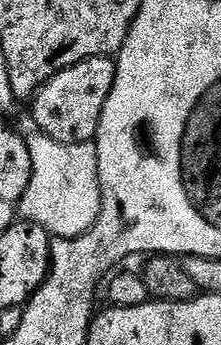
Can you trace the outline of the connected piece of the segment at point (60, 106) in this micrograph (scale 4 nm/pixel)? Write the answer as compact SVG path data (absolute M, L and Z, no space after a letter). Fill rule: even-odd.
M89 57L64 71L60 71L32 98L37 132L50 136L60 144L88 144L98 136L100 115L104 115L104 103L112 95L118 70L115 58Z

